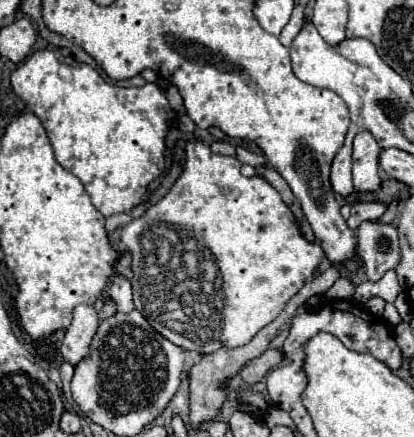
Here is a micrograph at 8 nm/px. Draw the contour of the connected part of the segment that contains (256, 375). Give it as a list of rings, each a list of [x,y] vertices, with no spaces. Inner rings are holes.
[[[265,350],[259,358],[247,362],[243,368],[241,368],[241,378],[247,382],[247,384],[257,384],[275,364],[279,364],[283,358],[281,352],[277,350]]]

